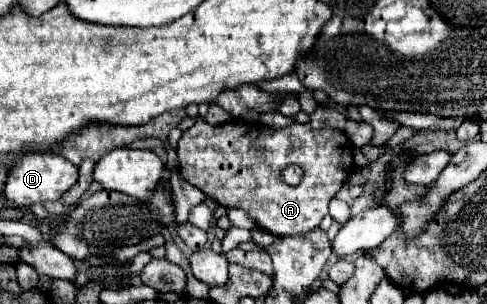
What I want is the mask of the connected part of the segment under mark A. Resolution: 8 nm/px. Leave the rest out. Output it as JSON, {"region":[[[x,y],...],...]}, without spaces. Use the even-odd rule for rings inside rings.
{"region":[[[197,120],[193,128],[185,130],[179,144],[177,144],[177,160],[181,176],[213,198],[217,204],[225,208],[243,208],[259,228],[275,234],[275,236],[291,236],[291,234],[305,234],[317,228],[327,214],[329,200],[343,188],[347,182],[349,172],[353,172],[353,144],[345,132],[335,128],[321,128],[313,130],[309,124],[291,124],[287,128],[275,130],[267,128],[265,138],[259,136],[249,140],[249,130],[233,130],[233,120],[221,126],[211,126],[205,120]],[[287,164],[299,164],[303,168],[303,180],[297,186],[287,186],[281,180],[281,170]]]}

